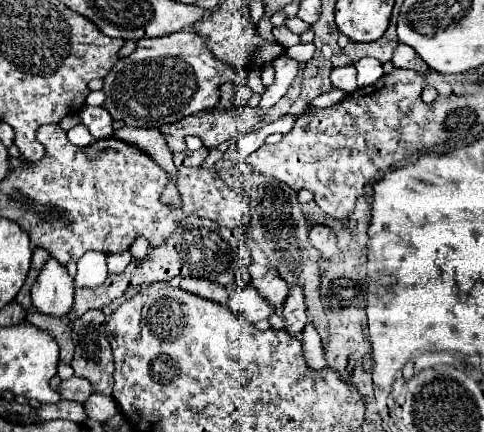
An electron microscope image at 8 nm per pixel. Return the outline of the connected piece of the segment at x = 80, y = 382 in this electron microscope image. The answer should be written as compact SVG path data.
M70 377L58 385L58 393L62 399L84 403L92 393L92 385L82 377Z

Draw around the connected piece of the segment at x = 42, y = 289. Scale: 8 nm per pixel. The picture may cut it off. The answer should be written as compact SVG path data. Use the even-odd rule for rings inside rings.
M50 257L40 271L40 277L32 287L32 301L38 313L50 317L64 317L72 309L74 281L68 277L66 267L56 263L56 259Z

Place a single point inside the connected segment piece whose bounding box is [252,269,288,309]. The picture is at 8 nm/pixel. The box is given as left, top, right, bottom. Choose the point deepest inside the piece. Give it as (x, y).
(274, 290)

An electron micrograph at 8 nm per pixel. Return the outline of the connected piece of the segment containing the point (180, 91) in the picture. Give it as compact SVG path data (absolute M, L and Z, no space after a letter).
M178 31L156 39L140 39L134 53L120 59L110 75L104 77L104 109L114 121L122 121L128 127L162 127L196 111L216 107L222 83L242 87L246 85L246 77L218 61L206 47L204 37L192 31Z

